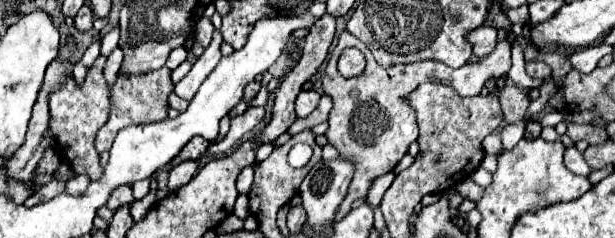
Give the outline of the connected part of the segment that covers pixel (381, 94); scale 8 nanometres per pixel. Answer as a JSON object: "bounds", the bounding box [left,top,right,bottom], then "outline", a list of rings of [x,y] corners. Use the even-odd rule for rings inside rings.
{"bounds":[323,30,511,220],"outline":[[[345,30],[337,40],[337,46],[327,62],[325,76],[323,76],[323,90],[325,90],[325,94],[329,94],[333,98],[333,110],[329,114],[329,128],[325,132],[325,138],[329,144],[333,144],[339,150],[339,156],[343,160],[353,164],[353,178],[349,182],[347,196],[337,210],[335,220],[341,220],[351,210],[353,200],[365,198],[373,180],[377,176],[391,172],[399,164],[399,160],[407,154],[409,144],[417,140],[419,128],[415,122],[415,110],[405,100],[409,96],[409,92],[413,92],[425,80],[433,78],[439,84],[451,86],[461,96],[477,96],[489,78],[499,78],[499,76],[507,74],[509,68],[511,68],[509,36],[505,40],[501,40],[499,46],[489,56],[485,56],[481,62],[469,62],[461,68],[449,68],[447,64],[435,62],[435,60],[421,60],[421,62],[395,64],[391,68],[381,68],[375,62],[369,48],[359,38],[355,38],[351,32]],[[349,46],[359,48],[367,60],[363,74],[355,76],[355,78],[343,78],[337,70],[339,56]]]}

